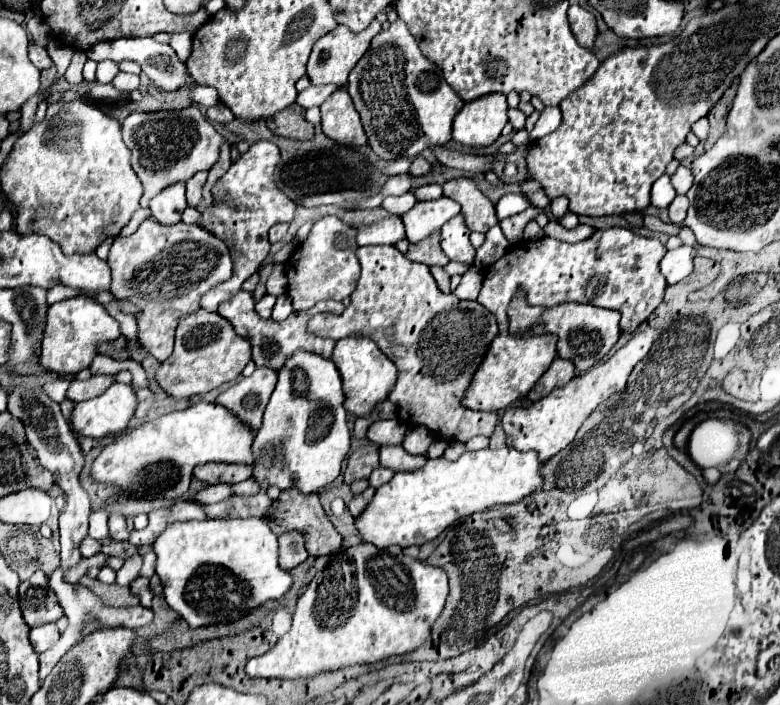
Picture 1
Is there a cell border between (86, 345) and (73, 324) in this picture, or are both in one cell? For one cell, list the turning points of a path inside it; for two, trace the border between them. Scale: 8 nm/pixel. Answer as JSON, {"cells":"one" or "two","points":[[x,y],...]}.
{"cells":"one","points":[[80,334]]}

